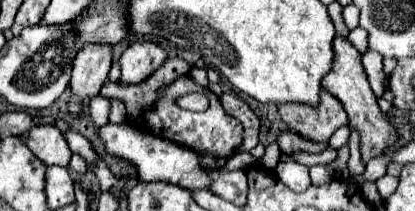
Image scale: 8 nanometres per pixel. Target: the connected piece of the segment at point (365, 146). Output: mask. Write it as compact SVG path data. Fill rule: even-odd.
M335 36L333 50L335 50L335 66L333 66L331 74L327 78L323 78L323 88L341 100L341 104L349 116L349 126L361 132L361 160L363 160L363 164L367 164L371 158L383 154L385 148L395 142L397 132L391 128L385 114L377 106L377 98L367 82L367 74L361 64L359 50L355 50L355 46L343 36Z

